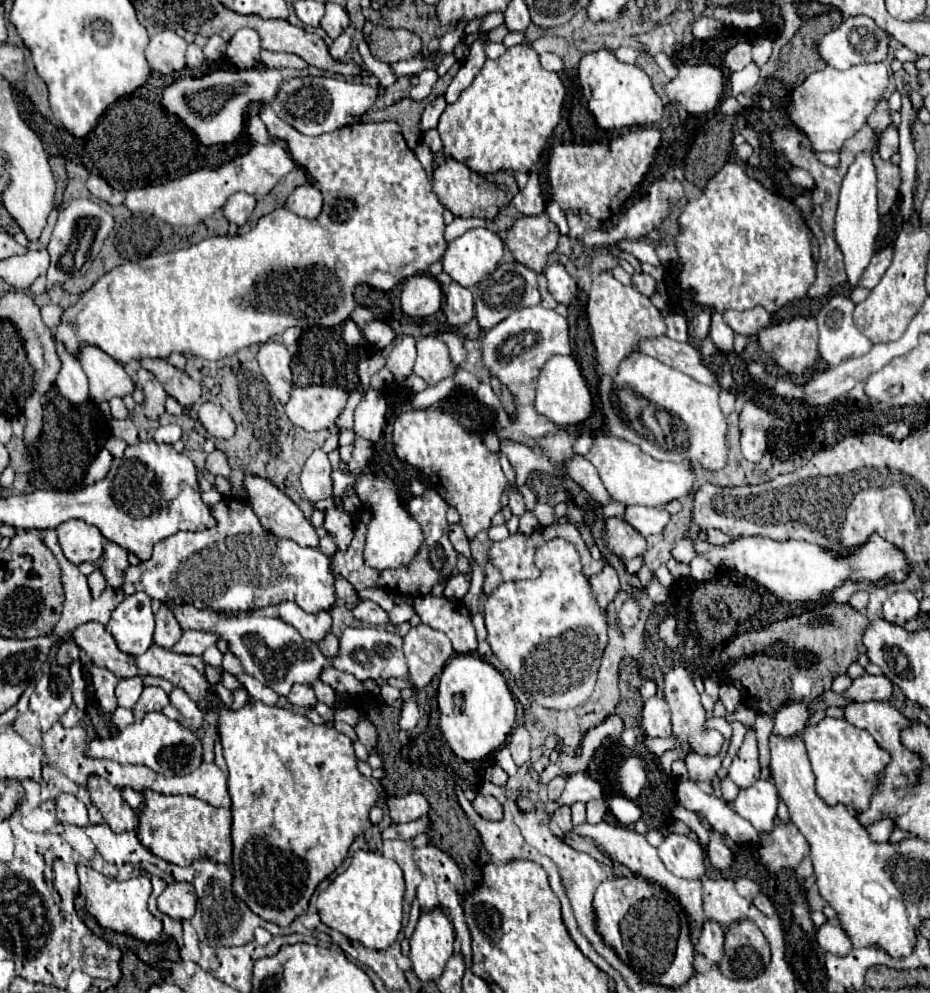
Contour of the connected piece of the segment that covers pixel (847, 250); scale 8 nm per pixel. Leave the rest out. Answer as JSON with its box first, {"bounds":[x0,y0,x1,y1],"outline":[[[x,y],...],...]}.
{"bounds":[835,153,879,289],"outline":[[[859,153],[853,165],[847,171],[847,177],[841,187],[839,209],[835,217],[835,237],[845,257],[845,271],[849,277],[851,289],[859,287],[859,279],[867,269],[871,257],[875,255],[875,239],[879,233],[879,215],[877,215],[877,177],[871,163],[871,153]]]}

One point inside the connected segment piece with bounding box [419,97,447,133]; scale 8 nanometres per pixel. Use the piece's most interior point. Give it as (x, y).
(430, 118)

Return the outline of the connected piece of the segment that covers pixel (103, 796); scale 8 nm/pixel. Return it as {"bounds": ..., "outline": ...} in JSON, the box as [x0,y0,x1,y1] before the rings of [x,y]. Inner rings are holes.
{"bounds":[87,775,137,833],"outline":[[[89,775],[87,791],[91,803],[101,811],[107,825],[115,833],[137,829],[137,813],[121,797],[121,791],[117,787],[111,787],[111,783],[99,779],[99,775]]]}

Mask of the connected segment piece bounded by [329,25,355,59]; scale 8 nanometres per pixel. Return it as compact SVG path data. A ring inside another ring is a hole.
M349 25L349 27L333 41L333 45L331 45L331 49L329 49L329 53L333 55L333 59L343 59L343 57L347 55L353 37L355 37L355 25Z

